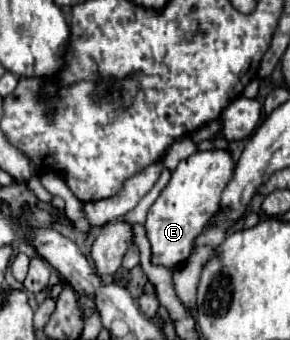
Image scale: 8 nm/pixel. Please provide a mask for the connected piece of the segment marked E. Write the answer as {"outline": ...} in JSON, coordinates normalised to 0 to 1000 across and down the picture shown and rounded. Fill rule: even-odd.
{"outline":[[[790,438],[679,444],[617,479],[576,550],[521,603],[500,650],[507,697],[521,703],[528,732],[528,774],[603,785],[659,756],[659,744],[672,738],[679,697],[700,685],[728,638],[741,638],[762,615],[762,568],[797,532],[803,497],[810,468]]]}

